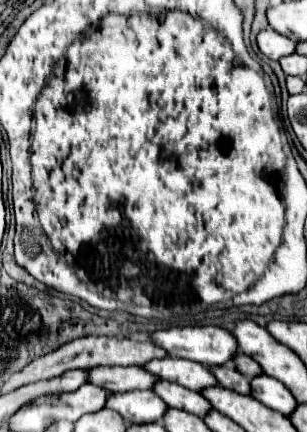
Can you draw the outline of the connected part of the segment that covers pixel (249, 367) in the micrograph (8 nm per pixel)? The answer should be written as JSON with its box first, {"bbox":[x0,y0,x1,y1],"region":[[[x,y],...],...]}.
{"bbox":[235,352,263,378],"region":[[[239,352],[239,354],[235,356],[235,366],[237,366],[237,370],[239,370],[241,374],[245,374],[247,378],[255,378],[257,374],[263,374],[261,366],[259,366],[253,358],[249,358],[247,354],[243,354],[243,352]]]}

